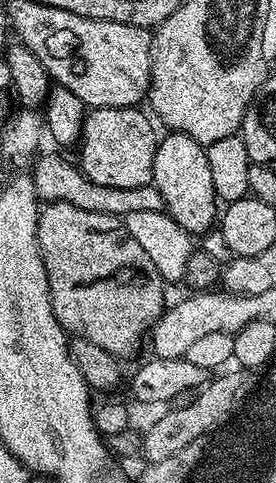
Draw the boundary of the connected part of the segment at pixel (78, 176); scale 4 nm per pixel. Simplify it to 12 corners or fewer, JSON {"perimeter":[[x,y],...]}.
{"perimeter":[[61,156],[32,165],[36,198],[122,218],[165,211],[154,184],[99,186]]}

